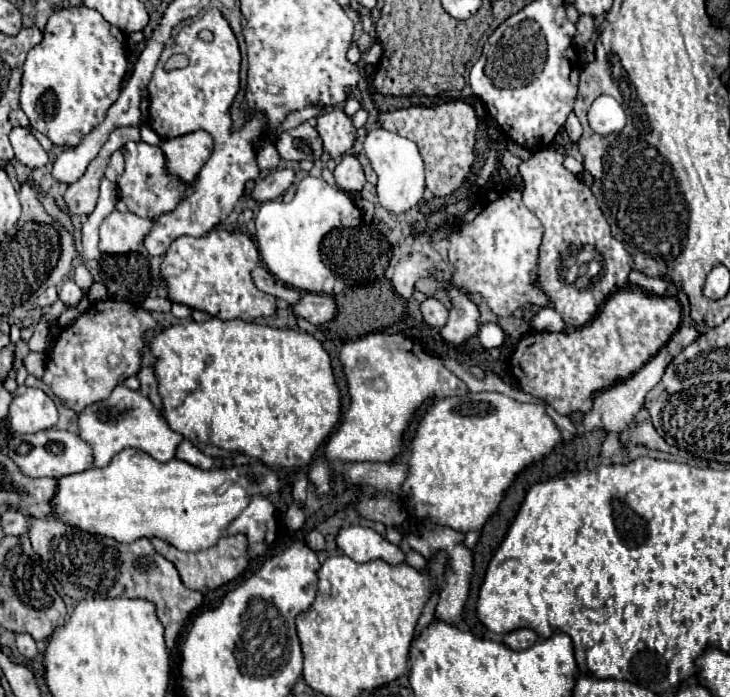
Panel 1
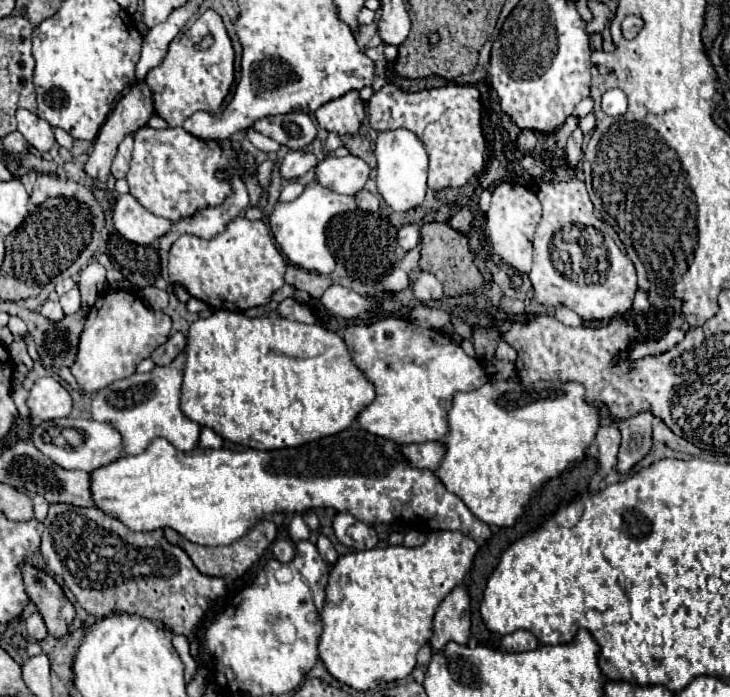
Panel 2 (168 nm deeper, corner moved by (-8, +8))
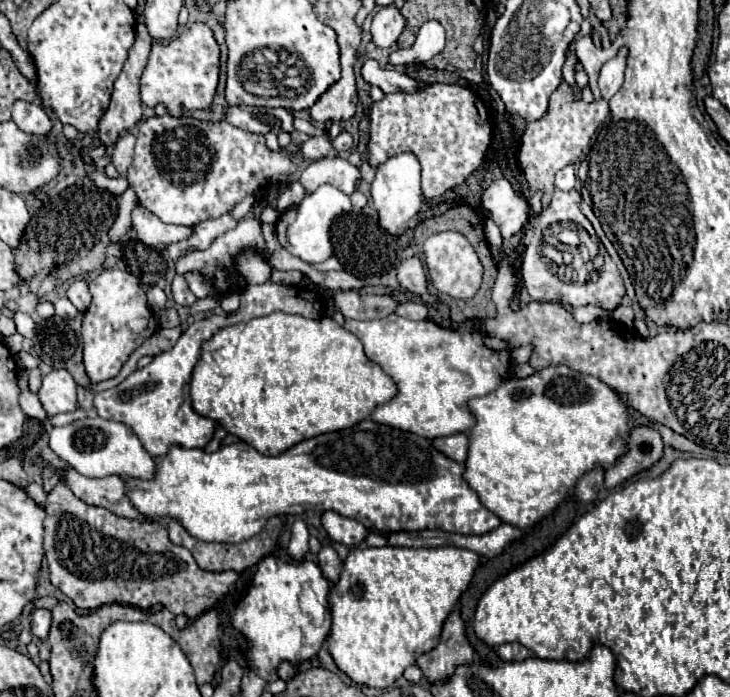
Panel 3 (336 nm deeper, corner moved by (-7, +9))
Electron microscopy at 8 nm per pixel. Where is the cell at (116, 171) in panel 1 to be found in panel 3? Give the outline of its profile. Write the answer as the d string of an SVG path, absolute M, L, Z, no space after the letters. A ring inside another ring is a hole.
M123 134L117 142L115 142L115 150L113 150L113 156L111 156L111 162L113 166L117 168L117 172L121 176L125 176L131 160L133 160L133 148L135 148L135 136L133 134Z

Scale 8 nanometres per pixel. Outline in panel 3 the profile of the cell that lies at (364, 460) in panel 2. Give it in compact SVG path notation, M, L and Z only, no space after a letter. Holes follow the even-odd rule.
M363 420L347 430L339 430L339 432L331 432L331 434L321 434L321 436L315 436L315 438L309 438L309 440L303 440L299 444L295 444L293 448L281 452L279 456L263 456L259 454L253 446L245 444L245 442L237 442L237 444L231 444L231 446L223 446L219 448L217 452L203 452L203 450L187 450L187 448L181 448L181 446L171 446L169 452L157 460L155 464L155 474L151 480L139 480L139 478L127 478L125 480L125 494L129 498L129 502L139 510L139 514L143 516L149 516L149 518L173 518L177 520L179 524L183 524L183 528L195 536L197 540L203 540L203 542L229 542L229 544L239 544L251 536L255 536L271 516L277 516L277 514L303 514L305 510L317 510L317 508L325 508L325 510L333 510L341 516L347 516L347 518L357 518L367 530L375 530L375 532L383 532L383 534L391 534L391 532L415 532L415 530L445 530L445 532L457 532L457 534L485 534L485 532L491 532L493 528L497 528L501 524L501 520L491 514L481 502L479 502L479 496L465 484L465 480L461 478L463 474L463 466L457 464L457 462L451 462L449 458L443 458L443 454L439 454L431 442L427 438L421 438L421 436L415 436L415 434L409 434L409 432L401 432L401 430L395 430L395 428L389 428L389 426L383 426L383 424L377 424L373 420Z

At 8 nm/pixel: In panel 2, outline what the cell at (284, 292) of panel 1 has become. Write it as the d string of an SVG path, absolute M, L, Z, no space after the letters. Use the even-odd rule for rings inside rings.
M288 265L284 279L286 279L286 283L294 285L296 289L308 291L312 297L320 297L334 283L332 275L320 275L316 271L306 271L296 265Z

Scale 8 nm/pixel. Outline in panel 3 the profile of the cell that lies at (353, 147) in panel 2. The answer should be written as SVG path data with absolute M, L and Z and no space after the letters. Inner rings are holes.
M341 132L335 140L333 140L333 148L337 152L349 152L355 148L355 138L349 132Z

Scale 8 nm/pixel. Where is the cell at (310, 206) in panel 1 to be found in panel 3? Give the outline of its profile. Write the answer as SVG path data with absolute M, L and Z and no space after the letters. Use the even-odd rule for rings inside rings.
M325 184L325 186L319 186L315 192L307 194L297 206L289 208L287 212L281 214L279 222L277 222L277 238L279 238L279 244L293 256L309 262L309 264L319 264L319 262L325 262L331 254L333 254L333 248L331 248L331 238L329 238L329 228L331 228L331 222L343 214L343 212L349 212L351 210L351 200L347 194L343 194L341 190Z

